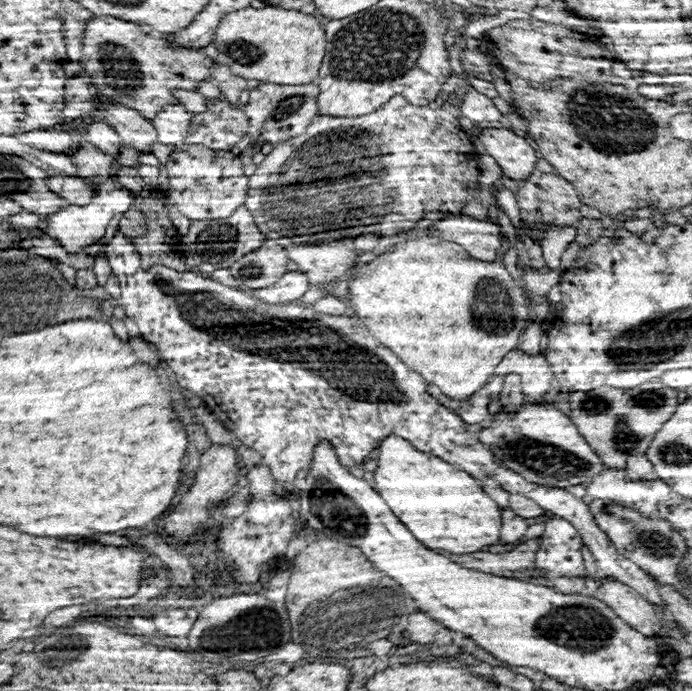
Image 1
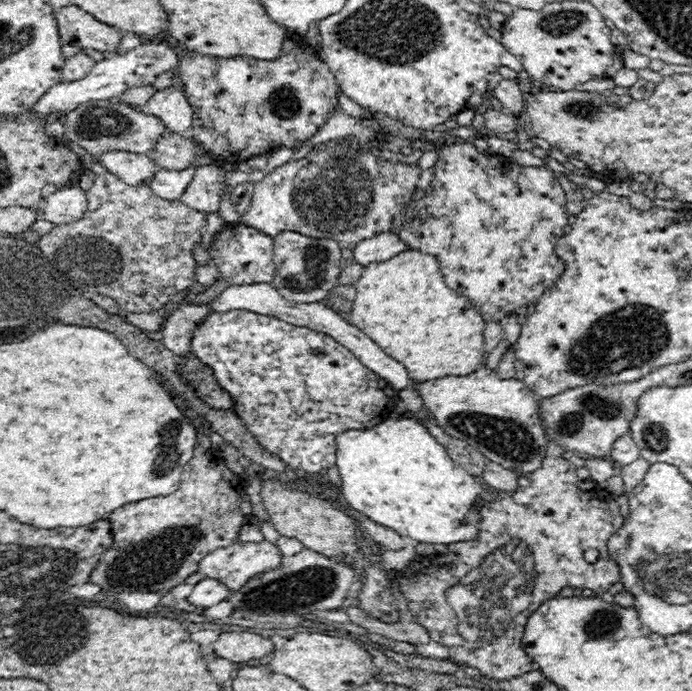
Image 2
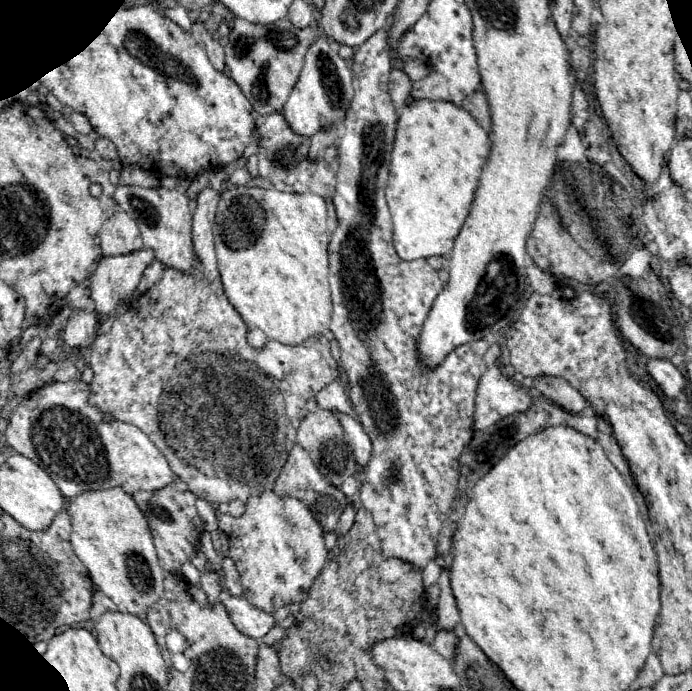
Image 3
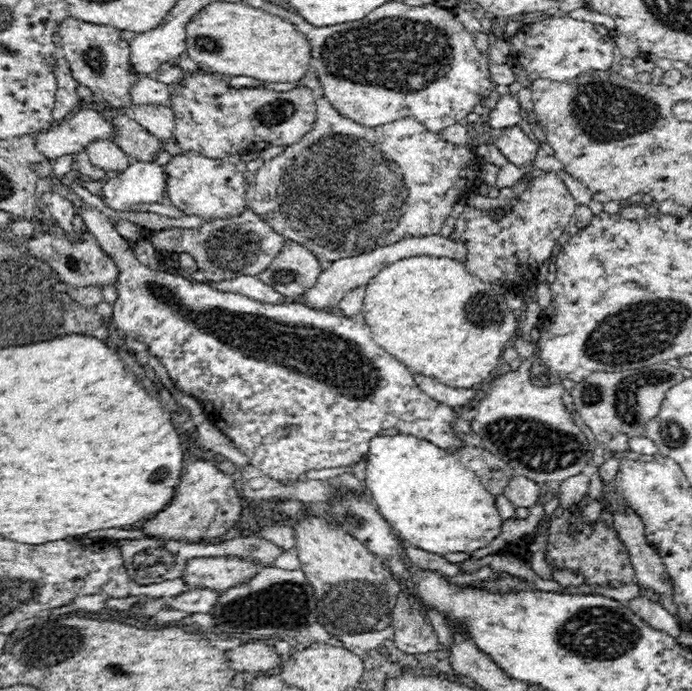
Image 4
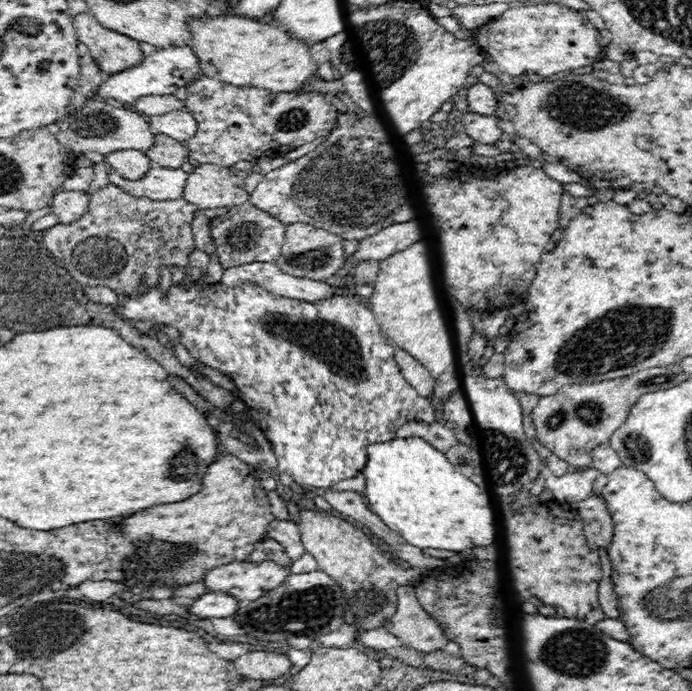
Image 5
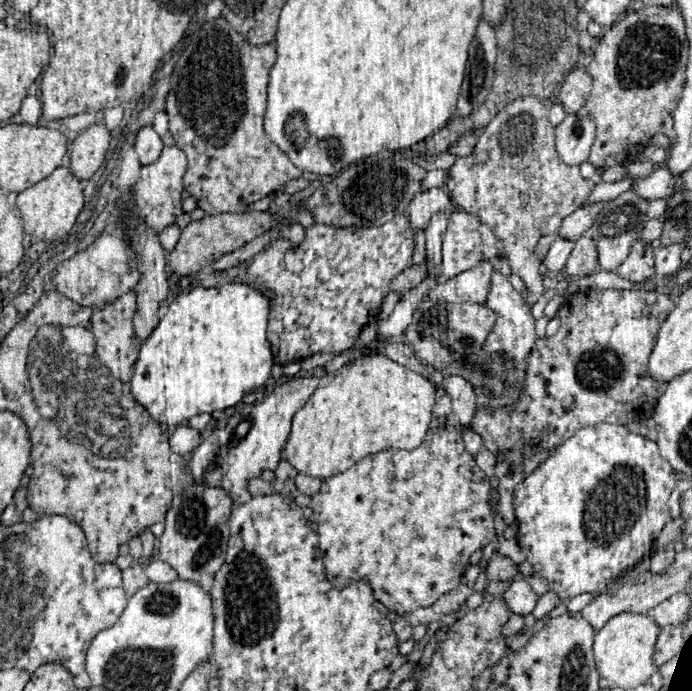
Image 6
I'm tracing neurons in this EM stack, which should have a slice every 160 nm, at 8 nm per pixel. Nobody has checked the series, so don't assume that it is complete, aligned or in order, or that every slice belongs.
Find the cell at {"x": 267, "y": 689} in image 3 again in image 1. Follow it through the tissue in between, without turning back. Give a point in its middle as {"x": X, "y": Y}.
{"x": 136, "y": 131}

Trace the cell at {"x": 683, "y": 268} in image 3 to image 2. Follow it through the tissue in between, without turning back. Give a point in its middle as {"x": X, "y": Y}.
{"x": 241, "y": 646}

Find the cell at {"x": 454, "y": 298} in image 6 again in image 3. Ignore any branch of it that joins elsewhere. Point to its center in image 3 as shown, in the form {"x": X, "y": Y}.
{"x": 300, "y": 475}

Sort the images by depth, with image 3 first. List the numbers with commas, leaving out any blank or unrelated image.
3, 1, 4, 5, 2, 6

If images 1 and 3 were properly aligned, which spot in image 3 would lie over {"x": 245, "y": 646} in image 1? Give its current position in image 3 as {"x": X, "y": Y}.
{"x": 645, "y": 295}

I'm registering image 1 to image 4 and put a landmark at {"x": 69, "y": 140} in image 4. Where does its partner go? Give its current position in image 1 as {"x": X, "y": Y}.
{"x": 84, "y": 132}

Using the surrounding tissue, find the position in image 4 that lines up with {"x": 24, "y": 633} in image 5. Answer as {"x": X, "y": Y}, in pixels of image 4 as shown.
{"x": 30, "y": 644}

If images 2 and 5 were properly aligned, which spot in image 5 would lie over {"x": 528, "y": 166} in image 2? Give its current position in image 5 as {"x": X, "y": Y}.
{"x": 511, "y": 165}

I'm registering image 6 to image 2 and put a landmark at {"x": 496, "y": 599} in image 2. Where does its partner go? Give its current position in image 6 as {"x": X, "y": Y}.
{"x": 59, "y": 385}

